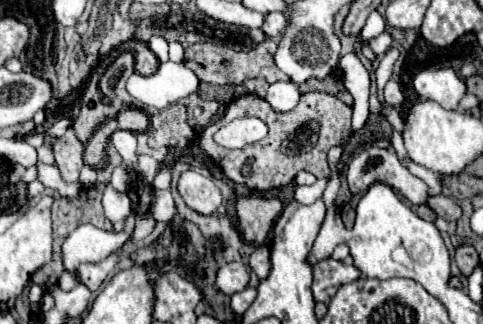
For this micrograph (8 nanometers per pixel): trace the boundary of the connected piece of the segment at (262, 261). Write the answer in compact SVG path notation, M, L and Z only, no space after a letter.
M266 244L254 248L254 252L250 254L250 268L260 280L270 274L270 248Z

